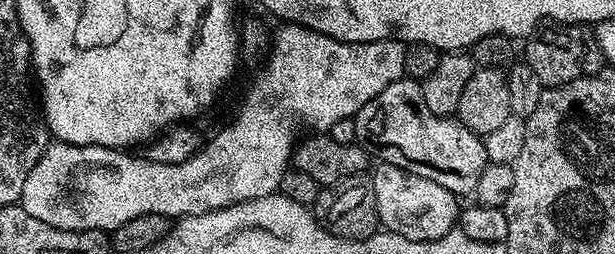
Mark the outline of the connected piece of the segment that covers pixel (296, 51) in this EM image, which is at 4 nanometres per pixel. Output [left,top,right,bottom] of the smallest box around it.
[21,23,407,233]

